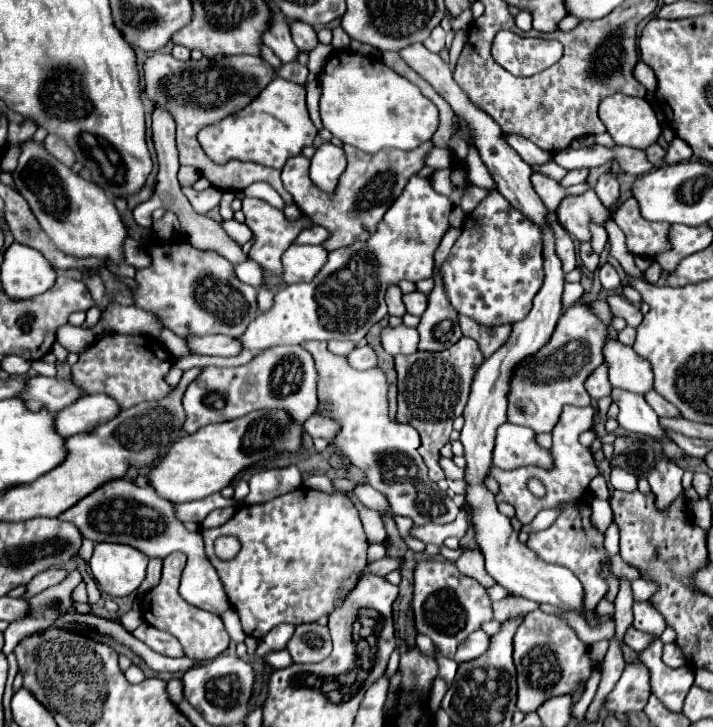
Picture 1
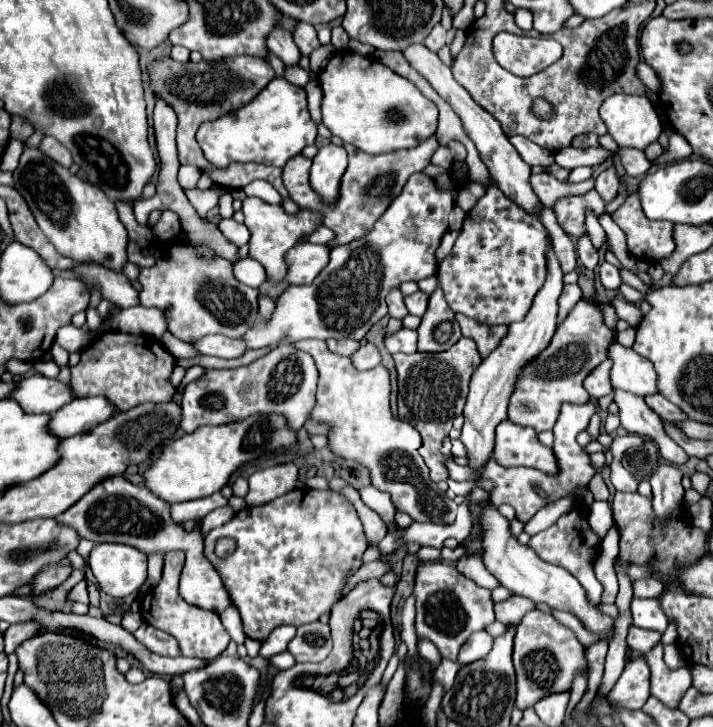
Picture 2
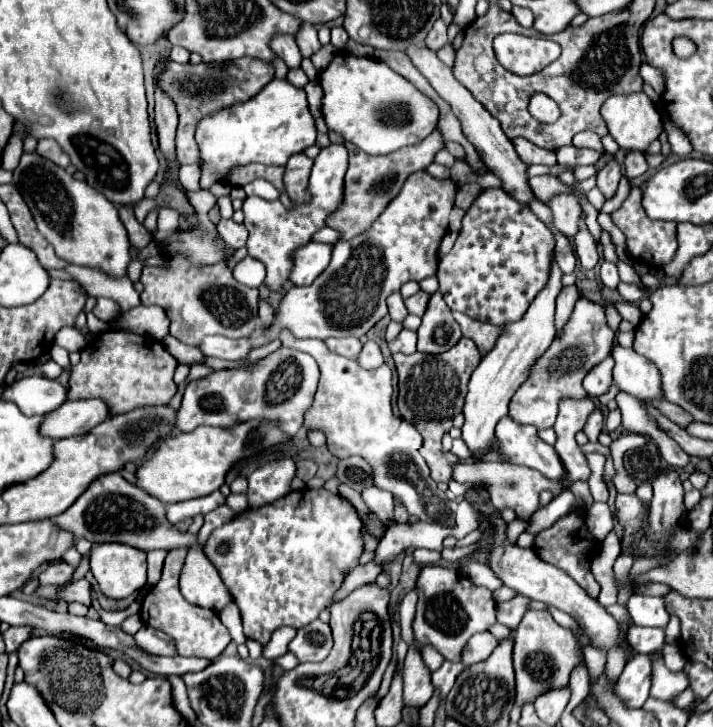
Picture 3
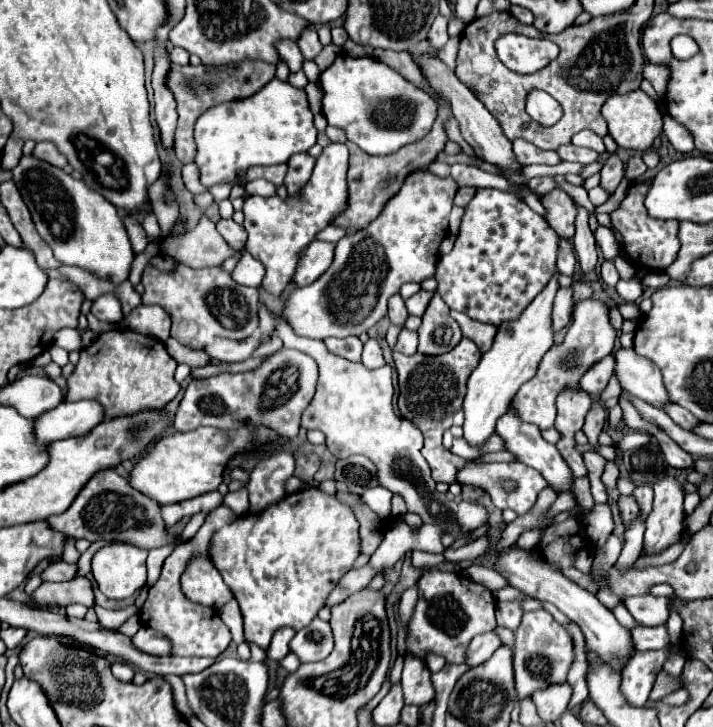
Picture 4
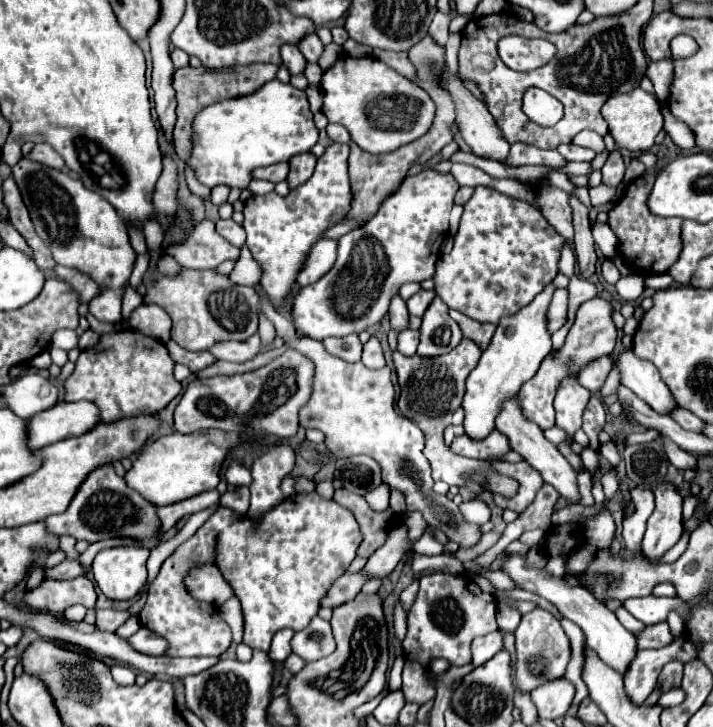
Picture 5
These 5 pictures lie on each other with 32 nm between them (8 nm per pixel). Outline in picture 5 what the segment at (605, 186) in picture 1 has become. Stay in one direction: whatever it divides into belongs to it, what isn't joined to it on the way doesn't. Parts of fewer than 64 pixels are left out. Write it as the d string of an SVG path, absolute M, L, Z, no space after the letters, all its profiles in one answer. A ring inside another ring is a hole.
M614 150L614 152L610 152L610 156L602 168L602 184L616 188L622 182L622 176L624 176L624 162L622 162L620 152Z

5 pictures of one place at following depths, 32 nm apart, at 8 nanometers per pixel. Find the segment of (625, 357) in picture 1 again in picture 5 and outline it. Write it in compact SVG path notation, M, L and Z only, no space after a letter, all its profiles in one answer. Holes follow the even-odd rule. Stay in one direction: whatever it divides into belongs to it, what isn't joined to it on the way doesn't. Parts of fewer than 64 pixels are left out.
M624 350L618 354L616 368L620 370L622 386L632 390L654 410L668 414L668 410L676 406L676 402L672 402L670 390L664 386L658 368L652 362L638 358L632 350Z

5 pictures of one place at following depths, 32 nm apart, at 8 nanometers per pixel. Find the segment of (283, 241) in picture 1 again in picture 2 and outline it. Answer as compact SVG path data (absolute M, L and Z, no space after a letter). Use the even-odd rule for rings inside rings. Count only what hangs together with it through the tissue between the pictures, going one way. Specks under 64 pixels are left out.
M247 197L242 202L242 212L244 214L244 224L248 226L252 238L250 238L250 258L254 258L256 262L260 262L268 274L268 280L272 282L282 282L284 274L286 274L286 266L284 266L284 254L300 242L300 238L304 234L310 234L314 228L320 226L320 214L310 212L310 210L302 210L300 218L298 216L290 216L284 212L282 206L274 206L268 204L264 200L256 197Z

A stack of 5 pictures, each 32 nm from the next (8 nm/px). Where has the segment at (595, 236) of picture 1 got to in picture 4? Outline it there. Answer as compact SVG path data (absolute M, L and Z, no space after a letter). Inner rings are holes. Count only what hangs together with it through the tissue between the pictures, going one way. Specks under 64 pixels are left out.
M556 175L553 179L562 190L572 196L579 205L588 210L588 220L590 220L590 222L588 222L588 226L590 226L590 230L592 230L592 232L596 232L596 228L598 228L596 212L594 212L594 206L589 200L588 192L582 186L574 186L566 182L563 175Z

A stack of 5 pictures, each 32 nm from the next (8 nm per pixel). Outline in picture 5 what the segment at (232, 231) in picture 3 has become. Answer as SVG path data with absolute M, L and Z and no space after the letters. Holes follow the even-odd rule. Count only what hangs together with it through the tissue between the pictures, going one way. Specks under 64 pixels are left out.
M232 218L230 220L218 220L216 222L216 230L222 238L226 238L232 246L242 248L242 244L246 242L246 232L240 224L236 224Z

